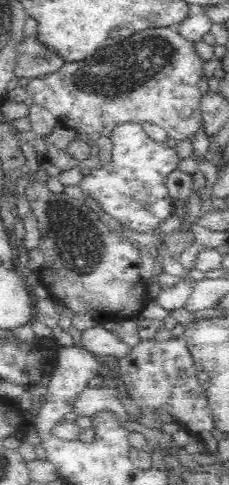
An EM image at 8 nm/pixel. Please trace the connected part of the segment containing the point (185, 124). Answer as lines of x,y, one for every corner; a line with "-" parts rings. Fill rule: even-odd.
178,26
150,27
136,31
86,60
66,62
58,72
28,81
25,91
34,104
44,106
56,117
58,125
71,126
76,131
110,136
122,124
149,122
164,127
168,137
182,141
202,129
200,102
204,92
200,91
198,82
203,75
204,61
196,52
194,42
184,38

